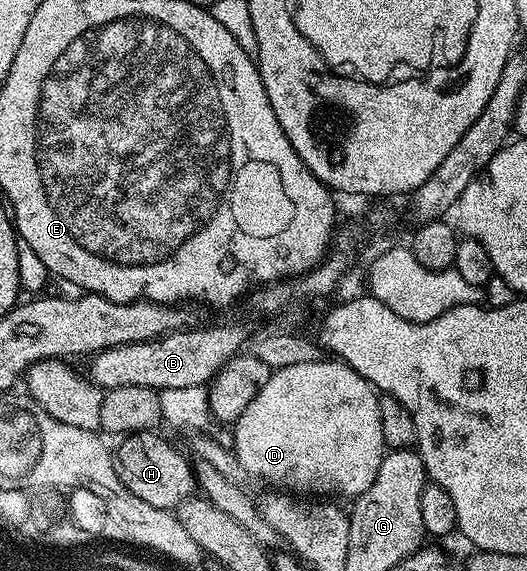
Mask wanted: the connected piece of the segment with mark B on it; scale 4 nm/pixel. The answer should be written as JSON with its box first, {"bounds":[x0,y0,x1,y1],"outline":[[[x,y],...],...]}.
{"bounds":[90,324,249,390],"outline":[[[219,324],[213,328],[196,326],[181,332],[170,332],[158,340],[146,340],[107,348],[90,357],[92,384],[106,390],[117,386],[145,386],[162,390],[178,390],[184,386],[207,386],[219,373],[221,366],[244,351],[249,331],[243,324]]]}

